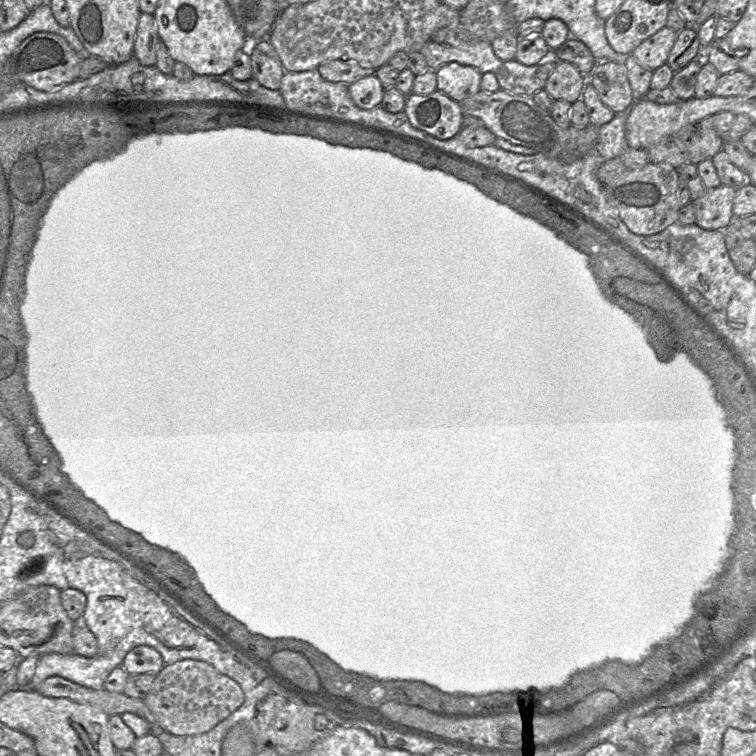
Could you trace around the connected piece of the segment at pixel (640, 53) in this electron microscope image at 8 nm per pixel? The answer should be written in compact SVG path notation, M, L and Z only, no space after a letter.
M665 26L644 40L631 53L642 66L654 71L667 63L678 32Z

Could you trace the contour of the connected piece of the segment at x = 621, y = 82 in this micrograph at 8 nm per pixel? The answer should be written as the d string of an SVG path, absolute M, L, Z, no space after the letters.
M598 61L587 75L587 83L594 86L603 104L614 113L623 111L636 101L622 61Z

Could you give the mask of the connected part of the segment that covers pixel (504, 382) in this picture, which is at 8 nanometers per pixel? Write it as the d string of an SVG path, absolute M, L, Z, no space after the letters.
M230 128L230 129L224 129L224 130L216 130L216 131L207 131L207 132L197 132L197 133L193 133L193 134L174 134L174 135L149 135L149 136L146 136L146 137L143 137L143 138L138 138L138 139L135 139L135 140L133 140L133 141L131 141L131 142L130 142L130 143L129 143L129 144L128 144L128 145L127 145L127 147L126 147L126 149L125 149L125 150L124 150L124 151L122 151L122 152L121 152L121 153L119 153L119 154L117 154L117 155L115 155L115 156L113 156L113 157L111 157L111 158L108 158L108 159L104 159L104 160L99 160L99 161L94 161L94 162L92 162L92 163L90 163L90 164L89 164L89 165L87 165L87 166L86 166L86 167L85 167L85 168L84 168L84 169L82 169L82 170L81 170L81 171L80 171L80 172L79 172L79 173L77 173L77 174L76 174L76 175L75 175L75 176L74 176L74 177L73 177L73 178L72 178L72 179L71 179L71 180L69 180L69 181L68 181L68 182L67 182L67 183L65 183L65 184L64 184L64 185L63 185L63 186L62 186L62 187L61 187L61 188L60 188L60 189L59 189L59 190L58 190L58 191L57 191L57 192L56 192L56 194L55 194L55 195L54 195L54 197L53 197L53 198L52 198L52 200L51 200L51 202L50 202L50 205L49 205L49 207L48 207L48 209L47 209L47 211L46 211L46 213L45 213L45 214L44 214L44 216L43 216L43 219L42 219L42 223L41 223L41 227L40 227L40 229L39 229L39 232L38 232L38 235L37 235L37 239L36 239L36 241L35 241L35 243L34 243L34 245L33 245L33 248L32 248L32 251L31 251L31 256L30 256L30 260L29 260L29 263L28 263L28 267L27 267L27 273L26 273L26 279L25 279L25 290L24 290L24 297L23 297L23 300L22 300L22 303L21 303L21 307L20 307L20 313L21 313L21 317L22 317L22 320L23 320L23 323L24 323L24 326L25 326L25 330L26 330L26 333L27 333L27 337L28 337L28 341L27 341L27 345L26 345L26 380L27 380L27 387L28 387L28 390L29 390L29 392L30 392L30 393L31 393L31 395L32 395L32 397L33 397L33 400L34 400L34 403L35 403L35 406L36 406L36 410L37 410L37 415L38 415L38 418L39 418L39 420L40 420L40 422L41 422L41 424L42 424L42 426L43 426L43 429L44 429L44 432L45 432L45 434L46 434L46 435L47 435L47 437L48 437L48 439L49 439L49 440L50 440L50 442L51 442L51 443L52 443L52 445L53 445L53 446L54 446L54 447L55 447L55 449L56 449L56 450L57 450L57 452L58 452L58 454L59 454L59 456L60 456L60 458L61 458L61 463L62 463L62 469L63 469L63 471L64 471L64 472L65 472L65 473L66 473L66 474L67 474L67 475L68 475L68 476L69 476L69 478L70 478L70 479L71 479L71 481L72 481L72 482L74 482L74 483L75 483L75 484L76 484L76 485L77 485L77 486L79 486L79 487L80 487L80 488L81 488L81 489L82 489L82 490L83 490L83 492L84 492L84 493L85 493L85 495L86 495L86 496L87 496L87 497L88 497L88 498L90 498L90 499L92 499L92 500L93 500L93 501L95 501L95 502L96 502L96 503L97 503L97 504L98 504L98 505L100 505L100 506L101 506L101 507L102 507L102 508L103 508L103 509L105 509L105 511L106 511L106 512L107 512L107 513L108 513L108 515L109 515L109 517L110 517L110 518L111 518L111 519L113 519L113 520L115 520L115 521L118 521L118 522L120 522L120 523L121 523L121 524L122 524L122 525L124 525L124 526L125 526L125 527L127 527L127 528L130 528L130 529L132 529L132 530L134 530L134 531L137 531L137 532L139 532L139 533L140 533L140 534L141 534L141 535L143 535L143 536L144 536L144 537L145 537L145 538L146 538L146 539L147 539L147 540L148 540L148 541L150 541L150 542L151 542L151 543L154 543L154 544L158 544L158 545L161 545L161 546L164 546L164 547L167 547L167 548L170 548L170 549L172 549L172 550L174 550L174 551L177 551L177 552L179 552L179 553L181 553L181 554L182 554L182 555L184 555L184 556L185 556L185 557L186 557L186 558L187 558L187 559L188 559L188 561L189 561L189 562L190 562L190 564L191 564L191 565L192 565L192 567L193 567L193 568L194 568L194 569L195 569L195 570L196 570L196 572L197 572L197 574L198 574L198 577L199 577L199 579L200 579L200 581L201 581L201 583L202 583L202 584L203 584L203 585L204 585L204 587L205 587L205 589L206 589L206 591L207 591L207 592L208 592L208 593L209 593L209 594L210 594L210 595L211 595L211 596L212 596L212 597L213 597L213 598L214 598L214 599L215 599L215 600L216 600L216 601L217 601L217 603L218 603L218 604L219 604L219 605L220 605L220 606L221 606L221 607L222 607L222 609L224 609L224 610L225 610L225 611L227 611L227 612L228 612L228 613L229 613L229 614L231 614L231 615L232 615L232 616L234 616L234 617L235 617L235 618L237 618L237 619L238 619L238 620L240 620L240 621L241 621L241 622L243 622L243 623L244 623L244 624L245 624L245 625L246 625L246 626L247 626L247 627L248 627L248 628L249 628L249 629L250 629L250 630L252 630L252 631L253 631L253 632L257 632L257 633L261 633L261 634L263 634L263 635L265 635L265 636L267 636L267 637L295 637L295 638L299 638L299 639L303 639L303 640L306 640L306 641L308 641L308 642L309 642L309 643L311 643L311 644L312 644L312 645L314 645L314 646L315 646L315 647L317 647L317 648L318 648L318 649L319 649L319 650L320 650L320 651L321 651L321 652L324 652L324 653L325 653L325 654L327 654L327 655L328 655L328 656L329 656L329 657L330 657L330 658L331 658L331 659L332 659L332 660L333 660L333 661L335 661L335 662L336 662L336 663L337 663L337 664L339 664L339 665L340 665L340 666L341 666L341 667L342 667L342 668L344 668L344 669L348 669L348 670L352 670L352 671L355 671L355 672L358 672L358 673L362 673L362 674L368 674L368 675L371 675L371 676L373 676L373 677L378 677L378 678L381 678L381 679L403 679L403 680L420 680L420 681L424 681L424 682L427 682L427 683L429 683L429 684L431 684L431 685L433 685L433 686L436 686L436 687L438 687L438 688L439 688L439 689L441 689L441 690L443 690L443 691L445 691L445 692L463 692L463 693L469 693L469 694L486 694L486 693L490 693L490 692L547 692L547 691L549 691L549 690L551 690L551 689L555 689L555 688L557 688L557 687L560 687L560 686L562 686L562 685L563 685L563 684L564 684L564 683L565 683L565 682L566 682L566 681L567 681L567 680L568 680L568 679L569 679L569 678L570 678L570 677L571 677L571 675L573 675L573 674L574 674L574 673L576 673L576 672L579 672L579 671L582 671L582 670L585 670L585 669L589 669L589 668L591 668L591 667L594 667L594 666L597 666L597 665L599 665L599 664L601 664L601 663L603 663L603 662L605 662L605 661L610 661L610 660L617 660L617 661L621 661L621 662L624 662L624 663L627 663L627 664L630 664L630 665L638 665L638 664L640 664L640 663L642 663L642 662L643 662L643 661L644 661L644 660L645 660L645 659L646 659L646 658L648 658L648 657L649 657L649 655L650 655L650 654L651 654L651 653L652 653L652 652L653 652L653 650L654 650L654 649L655 649L655 648L656 648L656 647L657 647L657 646L658 646L658 645L660 645L660 644L661 644L661 643L663 643L663 642L664 642L664 641L667 641L667 640L669 640L669 639L672 639L672 638L675 638L675 637L677 637L677 636L678 636L678 635L679 635L679 634L681 634L681 632L682 632L682 631L683 631L683 630L684 630L684 628L685 628L685 626L686 626L686 625L687 625L687 624L688 624L688 623L689 623L689 622L690 622L690 620L691 620L691 619L692 619L692 617L693 617L693 615L694 615L694 608L695 608L695 603L696 603L696 601L697 601L697 599L698 599L698 597L699 597L699 596L700 596L700 595L701 595L701 594L702 594L702 593L703 593L703 592L704 592L704 591L706 591L706 590L707 590L707 589L708 589L708 588L709 588L709 587L710 587L710 586L711 586L711 585L712 585L712 584L713 584L713 581L714 581L714 580L715 580L715 579L716 579L716 578L717 578L717 577L718 577L718 576L719 576L719 575L720 575L720 573L721 573L721 572L722 572L722 570L723 570L723 568L724 568L724 564L725 564L725 563L726 563L726 561L727 561L727 559L728 559L728 542L729 542L729 538L730 538L730 535L731 535L731 532L732 532L732 529L733 529L733 495L732 495L732 490L731 490L731 479L732 479L732 468L733 468L733 463L734 463L734 440L733 440L733 434L732 434L732 432L731 432L731 430L730 430L730 429L729 429L729 427L728 427L728 424L727 424L727 420L726 420L726 414L725 414L725 411L724 411L724 409L723 409L723 408L722 408L722 406L721 406L721 405L720 405L720 404L719 404L719 402L718 402L718 401L717 401L717 400L716 400L716 398L715 398L715 395L714 395L714 391L713 391L713 384L712 384L712 382L711 382L711 380L710 380L710 379L709 379L709 377L708 377L708 376L707 376L707 375L706 375L706 374L705 374L705 373L703 373L703 372L702 372L702 371L701 371L701 370L700 370L700 369L699 369L699 368L698 368L698 367L696 367L696 366L695 366L695 365L694 365L694 364L693 364L693 363L692 363L692 362L691 362L691 361L690 361L690 359L689 359L689 358L688 358L688 357L687 357L687 355L685 355L685 354L678 354L678 355L676 355L676 356L675 356L675 357L674 357L674 358L673 358L673 359L672 359L672 360L671 360L671 361L670 361L670 362L668 362L668 363L661 363L661 362L659 362L659 361L658 361L658 360L657 360L657 358L656 358L656 356L655 356L655 354L654 354L654 352L653 352L653 350L652 350L652 348L651 348L651 347L650 347L650 345L649 345L649 344L648 344L648 341L647 341L647 338L646 338L646 335L645 335L645 333L644 333L644 331L643 331L643 329L642 329L642 328L641 328L641 327L640 327L640 325L639 325L639 324L638 324L638 323L637 323L637 322L636 322L636 321L635 321L635 320L634 320L634 319L633 319L633 318L632 318L632 317L631 317L631 316L630 316L630 315L629 315L629 314L628 314L628 313L627 313L627 312L625 312L625 311L624 311L624 310L622 310L622 309L621 309L621 308L619 308L619 307L618 307L618 306L616 306L616 305L614 305L614 304L612 304L612 303L610 303L610 302L609 302L609 301L607 301L607 300L606 300L606 299L605 299L605 298L604 298L604 296L603 296L603 295L602 295L602 293L601 293L601 291L600 291L600 289L599 289L599 287L598 287L598 285L597 285L597 283L596 283L596 281L595 281L595 278L594 278L594 276L593 276L593 275L592 275L592 273L591 273L591 271L590 271L590 270L589 270L589 268L588 268L588 260L587 260L587 256L585 256L585 255L584 255L584 254L582 254L582 253L580 253L580 252L578 252L578 251L577 251L577 250L575 250L575 249L574 249L574 248L572 248L572 247L571 247L571 246L569 246L569 245L568 245L568 244L567 244L567 243L566 243L566 242L564 242L564 241L563 241L563 240L561 240L561 239L559 239L559 238L558 238L558 237L557 237L557 236L556 236L556 235L555 235L555 234L554 234L554 233L553 233L553 232L552 232L552 231L550 231L550 230L549 230L549 229L547 229L547 228L545 228L545 227L544 227L544 226L542 226L542 225L540 225L540 224L539 224L539 223L537 223L537 222L536 222L536 221L534 221L534 220L533 220L533 219L531 219L531 218L526 218L526 217L523 217L523 216L521 216L521 215L520 215L520 214L518 214L518 213L516 213L516 212L515 212L515 211L514 211L514 210L512 210L512 209L511 209L511 208L509 208L509 207L508 207L508 206L505 206L505 205L503 205L503 204L500 204L500 203L498 203L498 202L496 202L496 201L494 201L494 200L492 200L492 199L490 199L490 198L488 198L488 197L486 197L486 196L485 196L485 195L484 195L484 194L483 194L483 193L481 193L481 192L480 192L480 191L479 191L479 190L478 190L478 189L477 189L477 188L476 188L476 187L475 187L475 186L473 186L473 185L471 185L471 184L469 184L469 183L466 183L466 182L464 182L464 181L461 181L461 180L458 180L458 179L457 179L457 178L455 178L455 177L453 177L453 176L450 176L450 175L447 175L447 174L445 174L445 173L443 173L443 172L442 172L442 171L439 171L439 170L426 170L426 169L424 169L424 168L422 168L422 167L421 167L421 166L419 166L419 165L418 165L418 164L416 164L416 163L414 163L414 162L407 162L407 161L404 161L404 160L401 160L401 159L400 159L400 158L397 158L397 157L395 157L395 156L393 156L393 155L391 155L391 154L389 154L389 153L386 153L386 152L378 152L378 151L373 151L373 150L368 150L368 149L352 149L352 148L347 148L347 147L343 147L343 146L333 146L333 145L330 145L330 144L328 144L328 143L326 143L326 142L324 142L324 141L321 141L321 140L316 140L316 139L313 139L313 138L310 138L310 137L298 137L298 136L288 136L288 135L273 135L273 134L269 134L269 133L265 133L265 132L261 132L261 131L258 131L258 130L248 130L248 129L242 129L242 128Z

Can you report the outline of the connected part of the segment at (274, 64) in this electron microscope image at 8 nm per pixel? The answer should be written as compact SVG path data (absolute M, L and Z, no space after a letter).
M268 39L251 42L251 66L253 79L268 89L280 89L285 70Z

